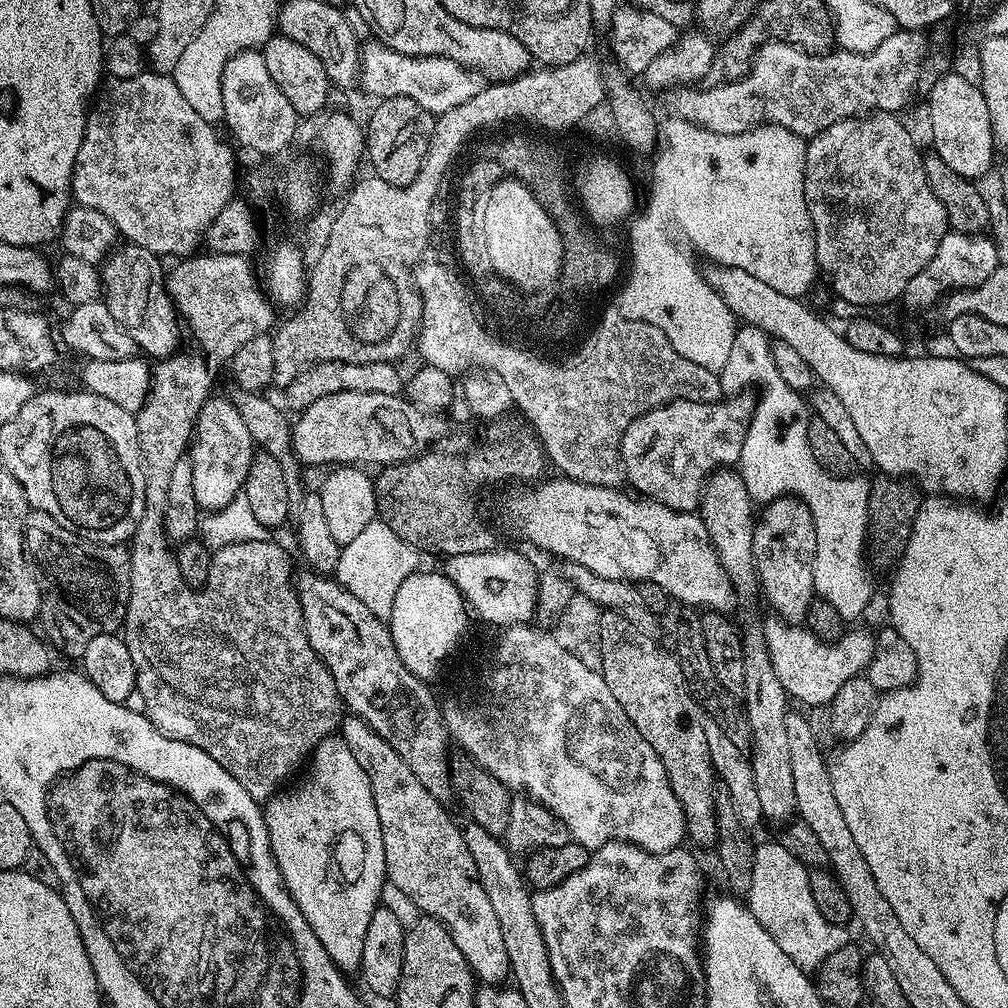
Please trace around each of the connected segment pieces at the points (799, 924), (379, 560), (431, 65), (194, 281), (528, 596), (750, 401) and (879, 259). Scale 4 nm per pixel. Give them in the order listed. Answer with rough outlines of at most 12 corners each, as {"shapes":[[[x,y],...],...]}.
{"shapes":[[[783,843],[754,848],[749,910],[815,973],[850,942]],[[377,518],[334,579],[386,622],[421,553]],[[365,43],[358,84],[438,117],[480,92],[448,57]],[[193,254],[166,276],[192,336],[230,358],[273,327],[247,255]],[[520,552],[447,557],[486,623],[528,624],[538,568]],[[753,397],[676,400],[630,422],[627,483],[696,512],[739,465]],[[899,115],[807,141],[816,266],[899,301],[946,210]]]}

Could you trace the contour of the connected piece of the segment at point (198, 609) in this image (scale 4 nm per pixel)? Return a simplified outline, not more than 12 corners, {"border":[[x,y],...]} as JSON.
{"border":[[212,372],[135,413],[146,506],[122,638],[144,712],[257,802],[346,709],[271,538],[197,590],[164,533]]}

